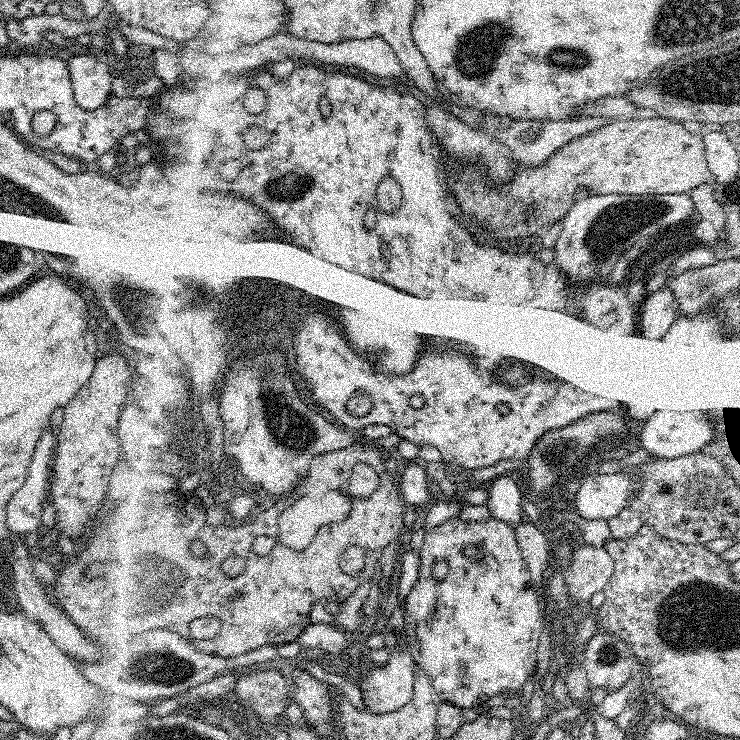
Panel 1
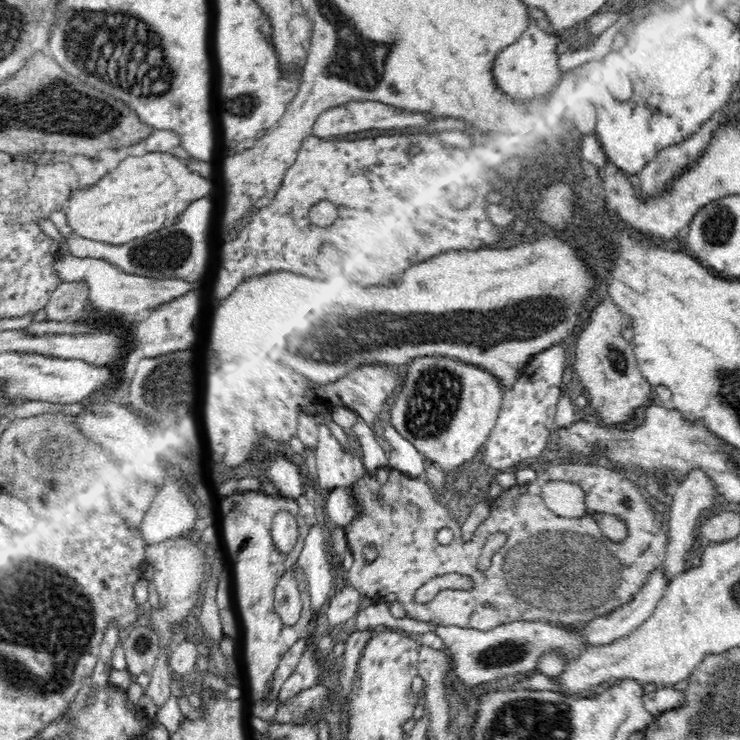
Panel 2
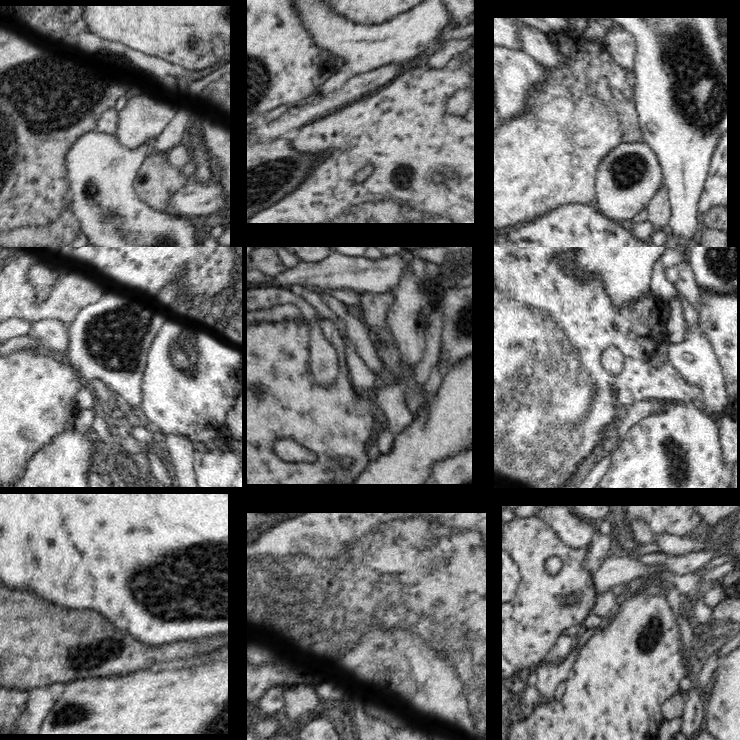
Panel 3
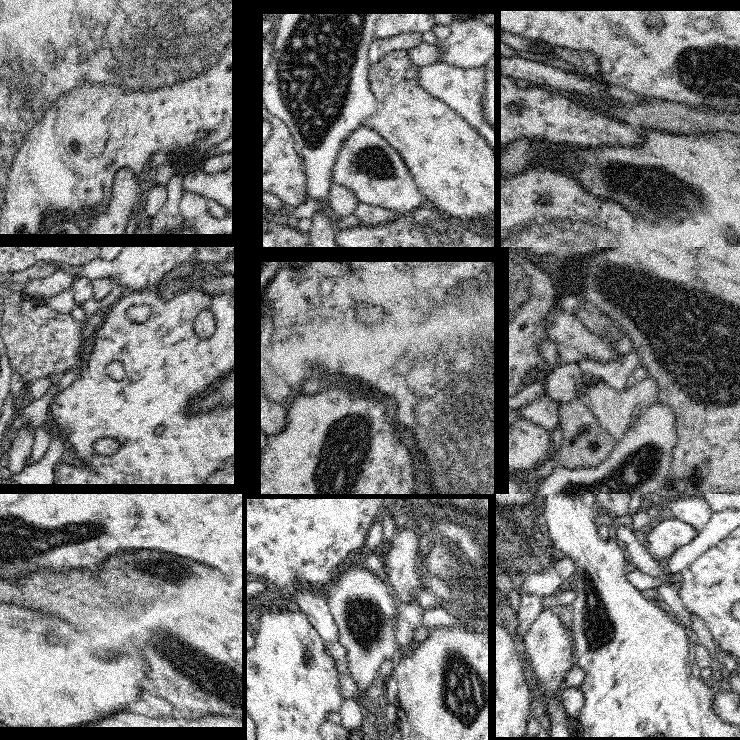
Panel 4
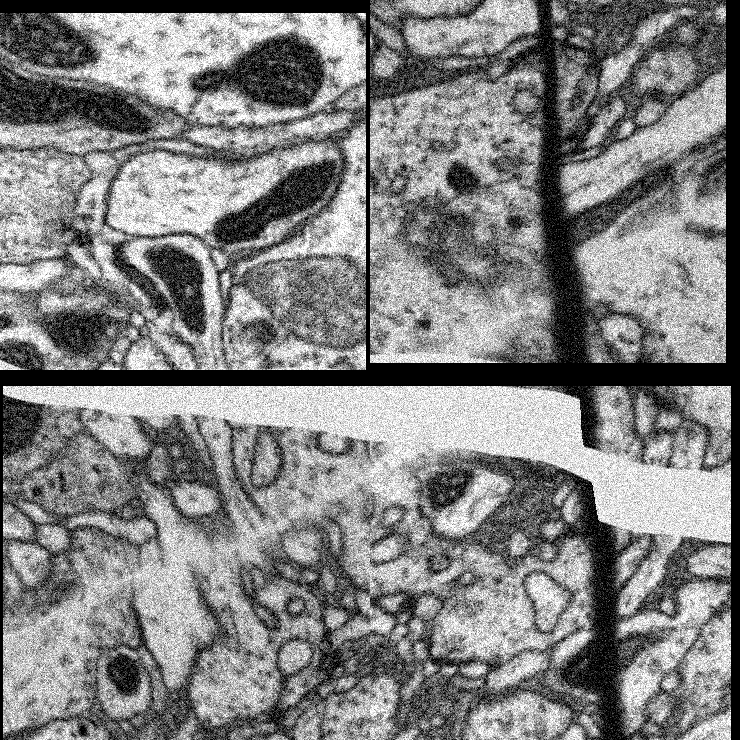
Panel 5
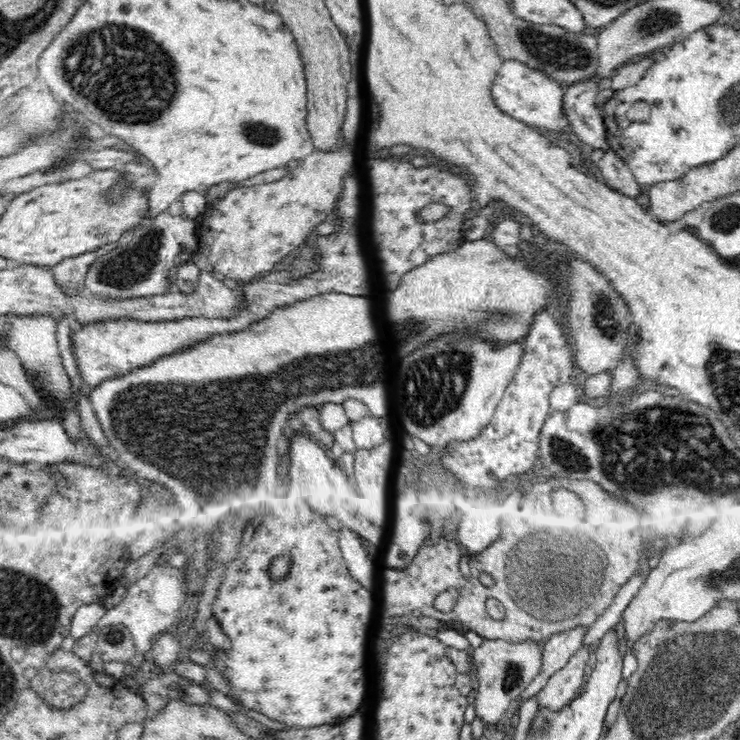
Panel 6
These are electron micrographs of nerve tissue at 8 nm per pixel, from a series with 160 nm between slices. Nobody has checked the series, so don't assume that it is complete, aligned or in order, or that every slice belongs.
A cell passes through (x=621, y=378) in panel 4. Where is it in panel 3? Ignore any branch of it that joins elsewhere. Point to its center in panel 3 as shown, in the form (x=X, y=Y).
(x=685, y=102)

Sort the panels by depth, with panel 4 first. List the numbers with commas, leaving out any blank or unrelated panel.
4, 3, 5, 1, 2, 6

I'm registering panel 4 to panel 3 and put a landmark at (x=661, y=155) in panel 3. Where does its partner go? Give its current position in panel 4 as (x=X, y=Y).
(x=349, y=139)

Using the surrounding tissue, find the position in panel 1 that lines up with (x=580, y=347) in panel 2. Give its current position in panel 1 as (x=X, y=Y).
(x=139, y=366)

